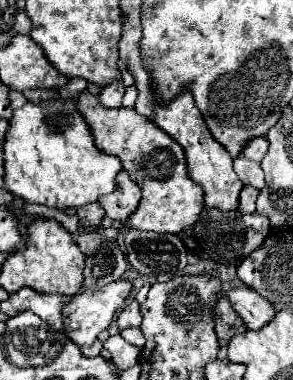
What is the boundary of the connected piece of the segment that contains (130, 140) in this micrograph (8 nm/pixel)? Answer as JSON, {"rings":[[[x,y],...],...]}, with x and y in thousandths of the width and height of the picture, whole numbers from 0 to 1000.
{"rings":[[[287,237],[266,258],[266,289],[287,300],[300,332],[314,337],[328,384],[410,416],[423,447],[444,468],[485,495],[485,526],[471,553],[437,574],[437,595],[464,605],[519,605],[539,616],[608,616],[635,595],[655,595],[696,537],[689,537],[689,495],[648,474],[635,453],[635,411],[628,389],[567,358],[553,337],[539,337],[519,316],[478,305],[451,284],[362,284],[341,274],[328,247]]]}

